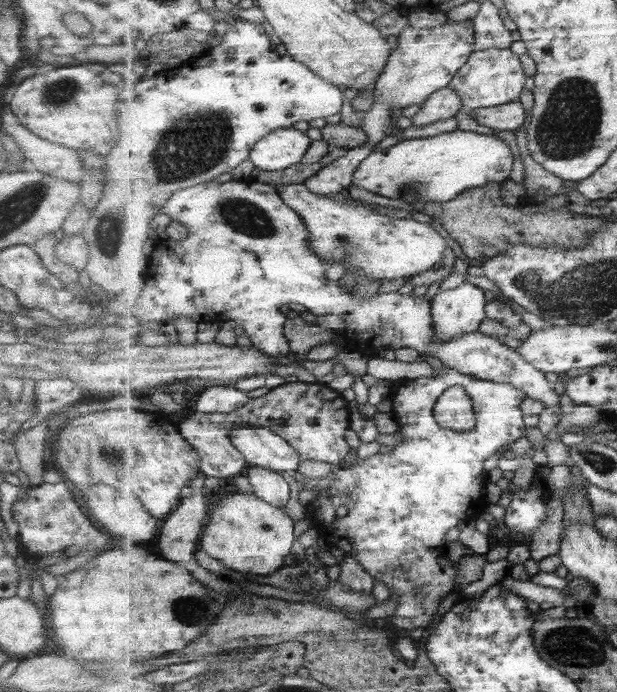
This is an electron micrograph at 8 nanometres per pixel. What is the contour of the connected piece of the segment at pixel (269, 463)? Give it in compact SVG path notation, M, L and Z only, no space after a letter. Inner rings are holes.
M235 428L229 439L242 451L249 467L296 471L302 461L294 446L267 428Z

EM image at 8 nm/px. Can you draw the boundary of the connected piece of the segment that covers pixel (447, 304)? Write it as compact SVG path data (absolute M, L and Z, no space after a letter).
M466 282L459 288L453 290L443 290L432 298L432 317L436 336L442 340L450 340L456 336L463 336L480 330L484 320L488 317L486 306L490 295L479 286Z

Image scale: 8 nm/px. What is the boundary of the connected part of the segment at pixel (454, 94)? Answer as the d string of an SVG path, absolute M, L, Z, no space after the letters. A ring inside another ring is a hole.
M447 86L437 90L427 98L412 118L412 125L429 126L439 120L453 118L464 104L458 92Z

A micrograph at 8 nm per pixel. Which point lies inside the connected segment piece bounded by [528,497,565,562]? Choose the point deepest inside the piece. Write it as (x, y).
(546, 542)

